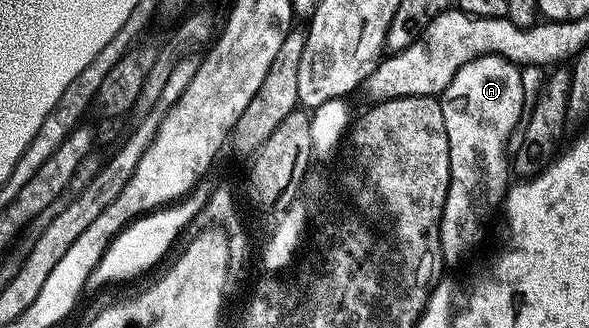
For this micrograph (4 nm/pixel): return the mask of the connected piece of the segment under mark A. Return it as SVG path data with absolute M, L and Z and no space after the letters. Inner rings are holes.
M500 55L477 57L449 81L439 99L449 137L449 189L439 226L444 264L463 259L483 235L483 219L502 204L509 186L511 134L524 118L521 70ZM508 151L508 155L507 155Z

